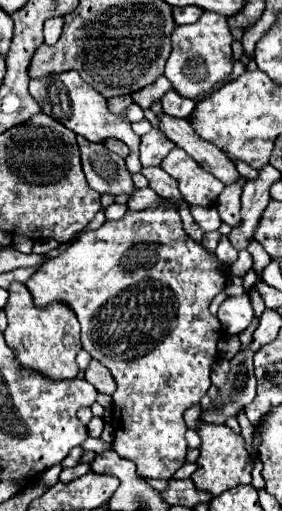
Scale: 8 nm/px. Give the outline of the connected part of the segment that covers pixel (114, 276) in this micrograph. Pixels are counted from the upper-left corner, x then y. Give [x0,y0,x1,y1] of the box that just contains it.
[28,205,226,479]

